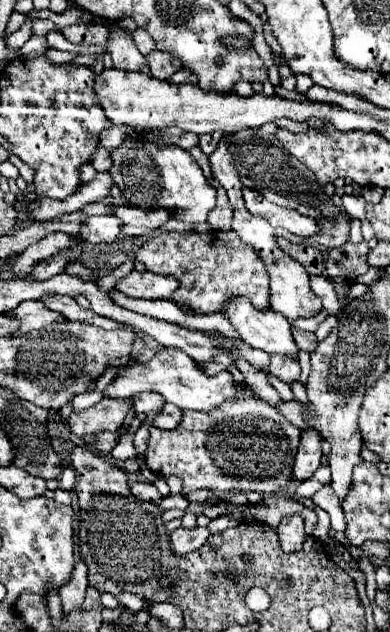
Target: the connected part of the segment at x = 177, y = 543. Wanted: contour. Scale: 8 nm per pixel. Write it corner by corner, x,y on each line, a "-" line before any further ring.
197,526
193,530
185,530
185,528
175,530
169,536
169,542
171,542
171,550
173,550
175,556
185,556
187,552
201,548
207,538
209,538
209,530

